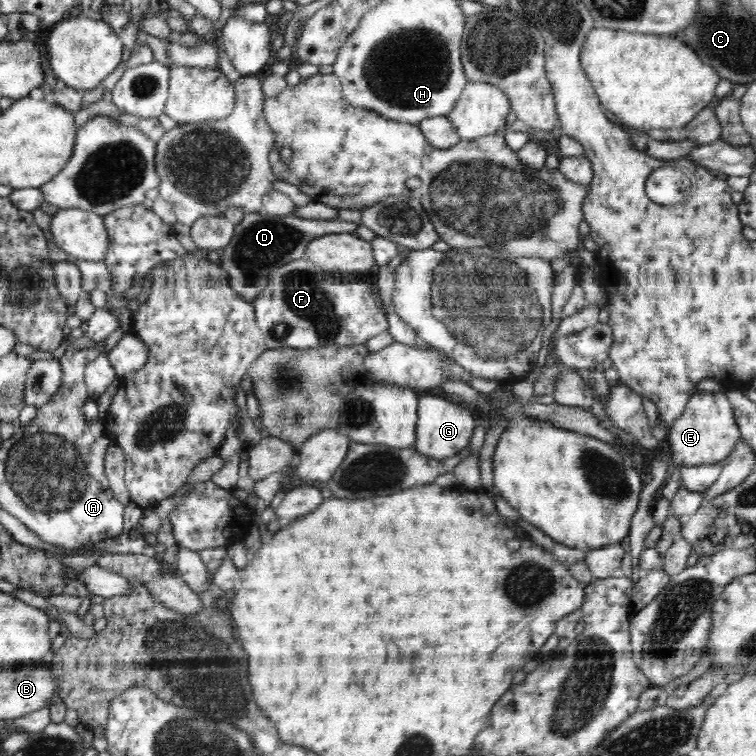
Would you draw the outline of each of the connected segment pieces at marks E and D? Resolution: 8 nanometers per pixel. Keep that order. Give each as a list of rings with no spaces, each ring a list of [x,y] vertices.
[[[694,391],[689,396],[685,409],[674,424],[671,424],[667,434],[667,444],[671,462],[676,468],[684,466],[708,466],[727,459],[740,441],[741,432],[735,421],[730,399],[724,393],[708,393]]]
[[[263,209],[248,212],[235,226],[234,238],[220,250],[219,266],[227,273],[229,285],[247,301],[255,298],[268,286],[268,278],[280,266],[305,258],[310,241],[328,234],[355,233],[360,227],[354,222],[336,220],[306,220],[294,215],[274,217]]]

